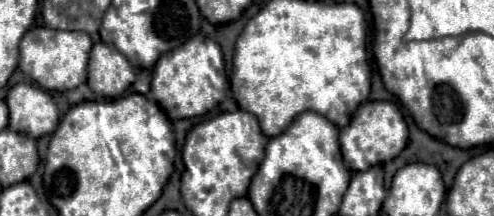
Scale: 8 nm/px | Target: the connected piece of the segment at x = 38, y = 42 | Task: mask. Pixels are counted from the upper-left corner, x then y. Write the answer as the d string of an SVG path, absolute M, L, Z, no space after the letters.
M31 28L19 44L19 70L45 90L73 90L87 78L87 58L93 42L87 32Z

